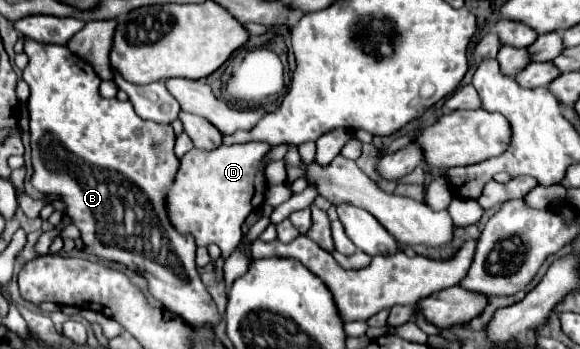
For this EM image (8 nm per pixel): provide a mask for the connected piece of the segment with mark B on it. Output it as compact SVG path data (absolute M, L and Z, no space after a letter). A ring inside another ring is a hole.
M23 37L25 39L25 53L29 57L29 63L27 67L23 69L23 79L27 81L27 85L31 87L31 95L29 95L29 115L31 115L31 121L29 121L29 129L31 129L31 161L33 161L33 177L31 177L31 185L41 191L43 195L57 195L61 197L61 201L65 203L65 209L63 211L53 211L53 215L49 217L49 223L51 225L59 225L63 217L69 217L73 221L73 225L81 231L81 241L83 241L83 251L87 255L95 255L99 259L107 259L107 261L113 261L113 263L121 263L125 265L127 269L131 271L139 271L145 281L149 283L149 293L169 311L177 313L179 317L183 317L189 325L203 325L203 323L209 323L209 325L217 325L221 315L217 313L217 307L211 299L211 295L207 293L201 277L199 277L199 271L195 267L195 241L193 237L189 235L183 235L183 233L177 233L173 229L173 223L169 221L169 213L165 213L165 193L169 191L169 185L173 185L173 177L177 175L177 165L179 165L179 159L175 157L173 153L173 145L175 145L175 133L173 133L173 127L171 125L159 125L159 123L153 123L153 121L143 121L141 117L137 117L137 113L133 111L131 103L129 101L117 101L117 99L103 99L99 95L99 77L97 73L93 71L93 67L85 61L85 59L79 59L75 53L71 53L67 47L61 47L61 45L41 45L37 41L29 41L29 37Z

